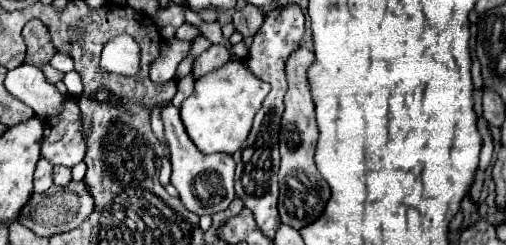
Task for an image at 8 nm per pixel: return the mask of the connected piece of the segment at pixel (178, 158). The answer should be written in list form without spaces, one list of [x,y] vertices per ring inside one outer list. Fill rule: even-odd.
[[[172,104],[160,108],[160,118],[166,128],[166,140],[170,148],[170,162],[172,162],[172,184],[178,190],[182,204],[198,214],[216,214],[230,206],[234,200],[234,160],[226,154],[202,154],[188,138],[184,124],[180,120],[180,110]]]

